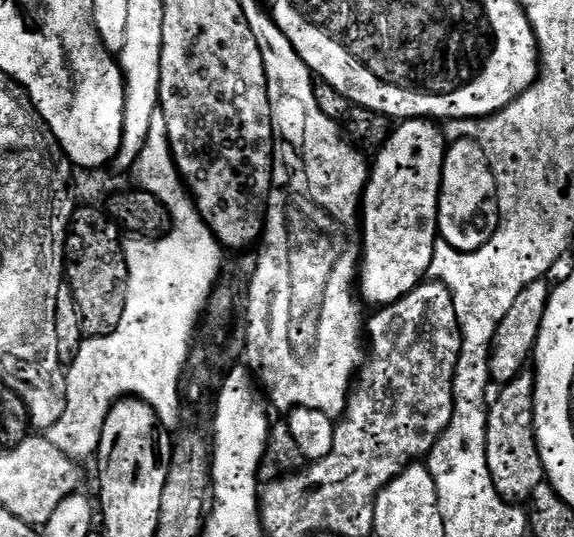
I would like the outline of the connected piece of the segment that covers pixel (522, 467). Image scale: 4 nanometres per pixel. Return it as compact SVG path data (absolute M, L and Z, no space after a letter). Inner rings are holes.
M523 372L516 375L507 386L501 387L497 391L499 394L493 395L492 401L489 403L486 412L486 459L488 460L488 472L492 476L492 484L496 484L496 492L500 492L500 496L507 500L526 500L529 499L530 493L542 483L544 480L544 471L542 469L542 461L540 460L540 452L538 451L538 441L534 435L534 375L530 372Z

